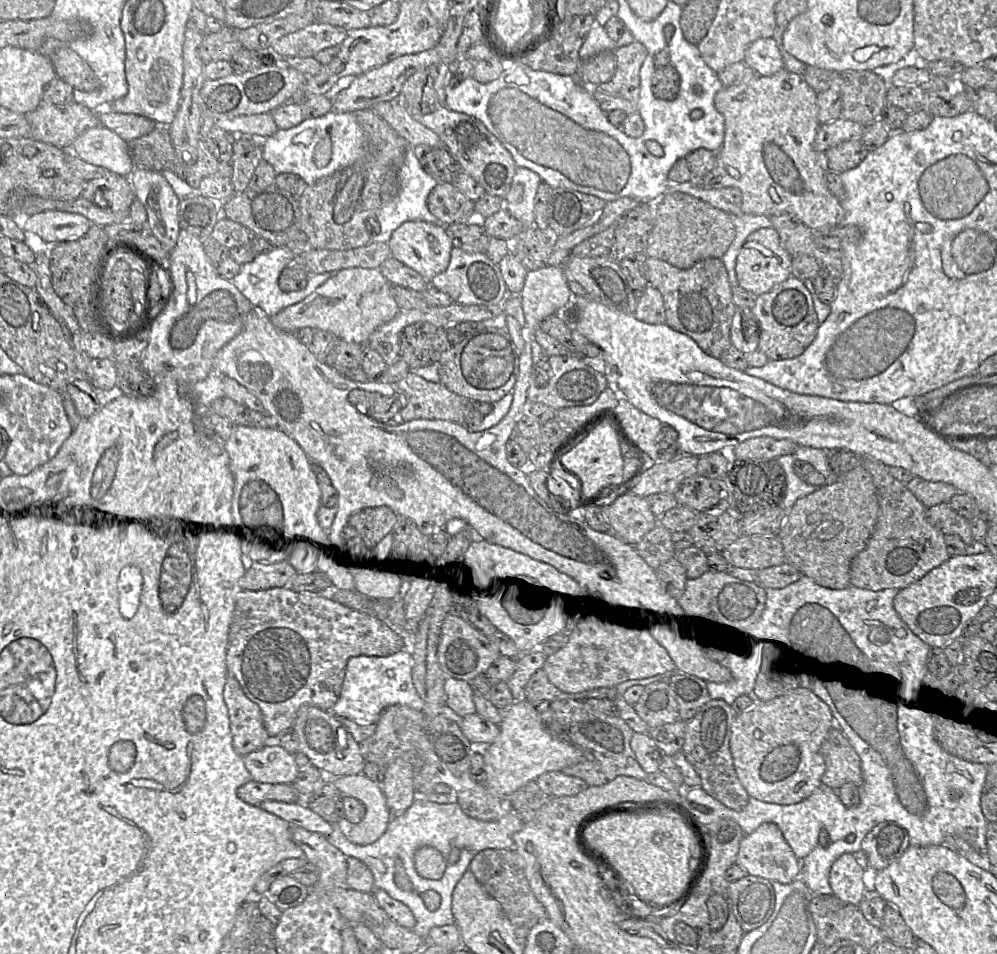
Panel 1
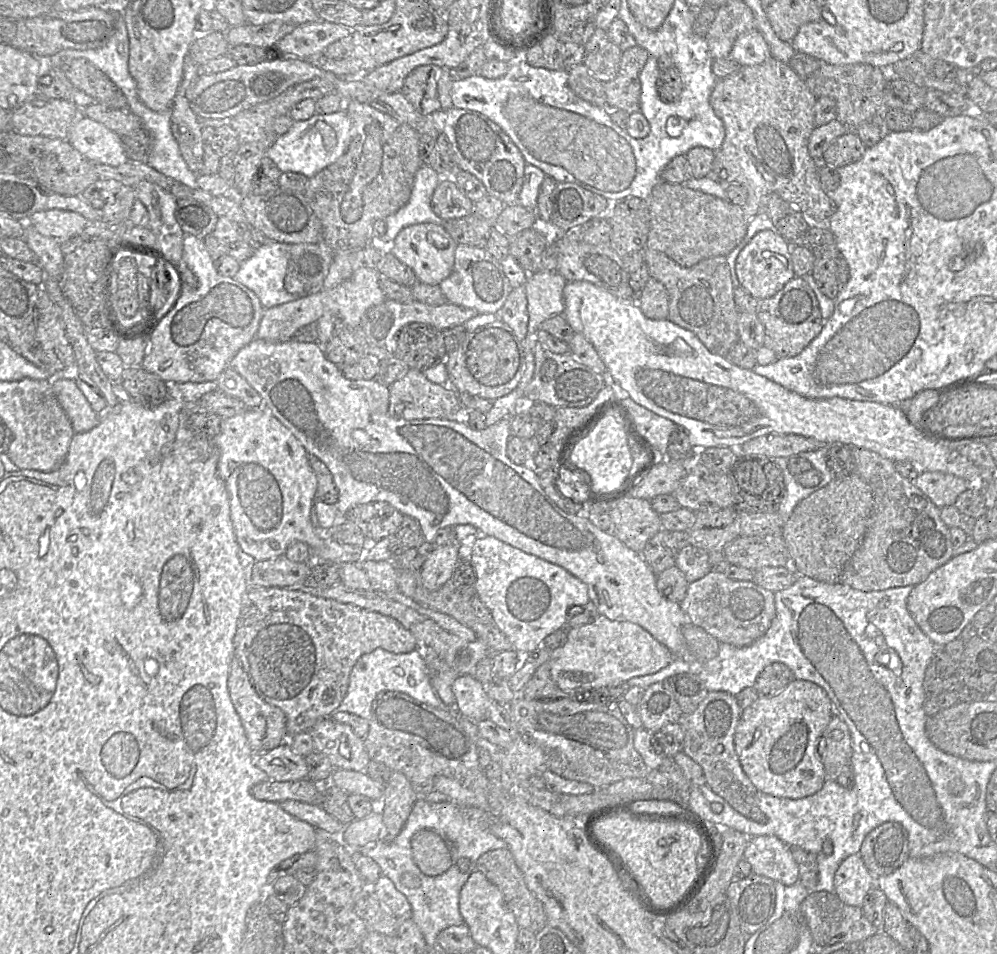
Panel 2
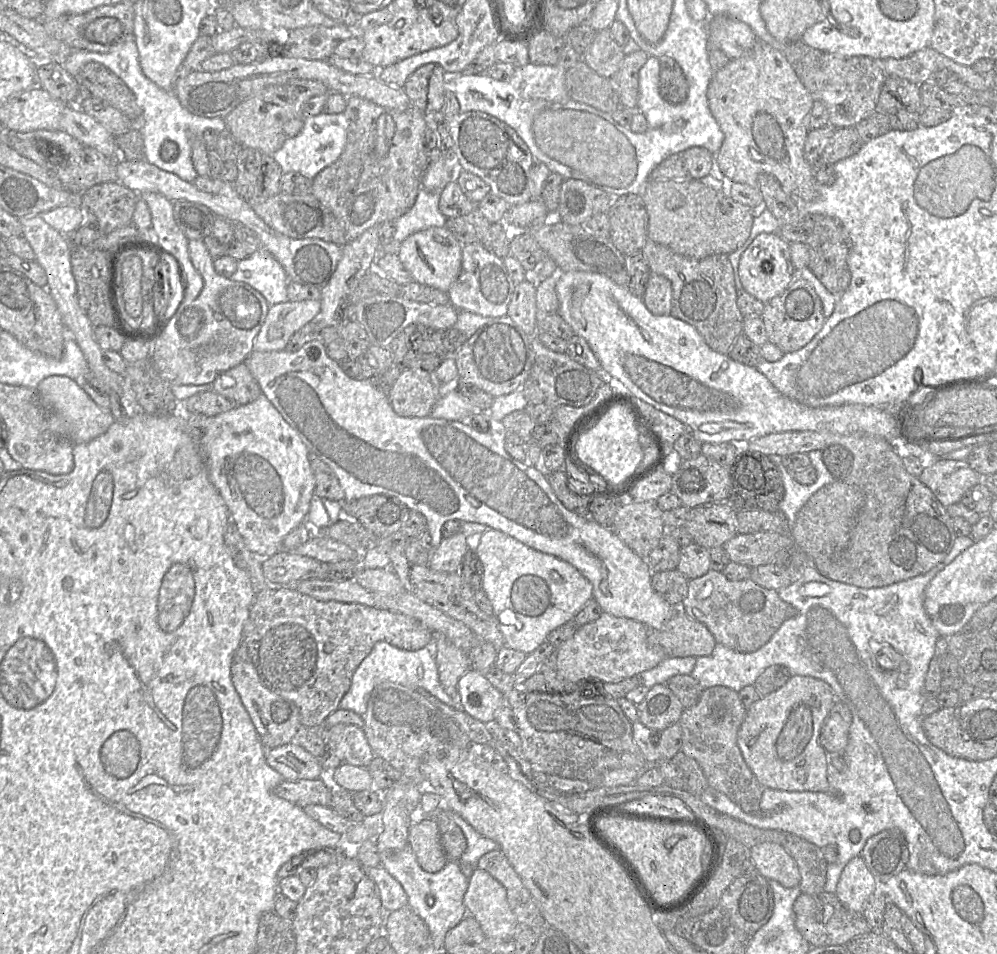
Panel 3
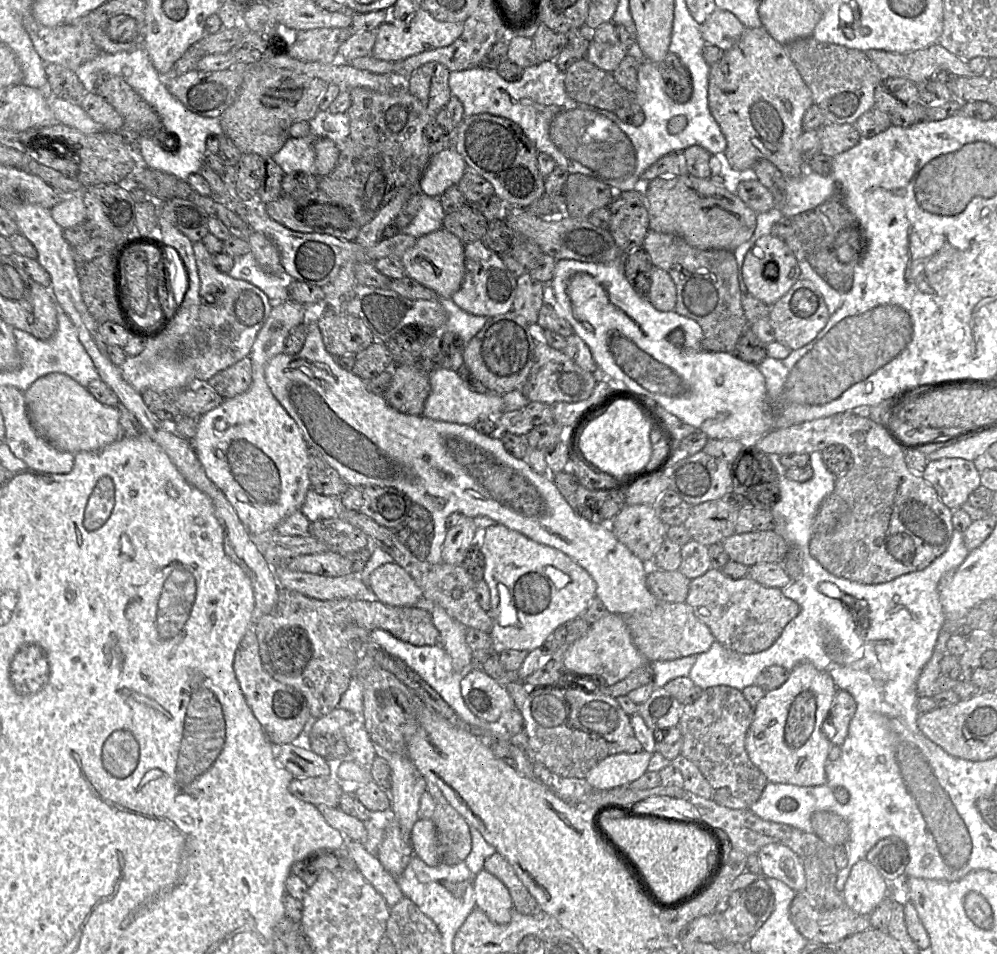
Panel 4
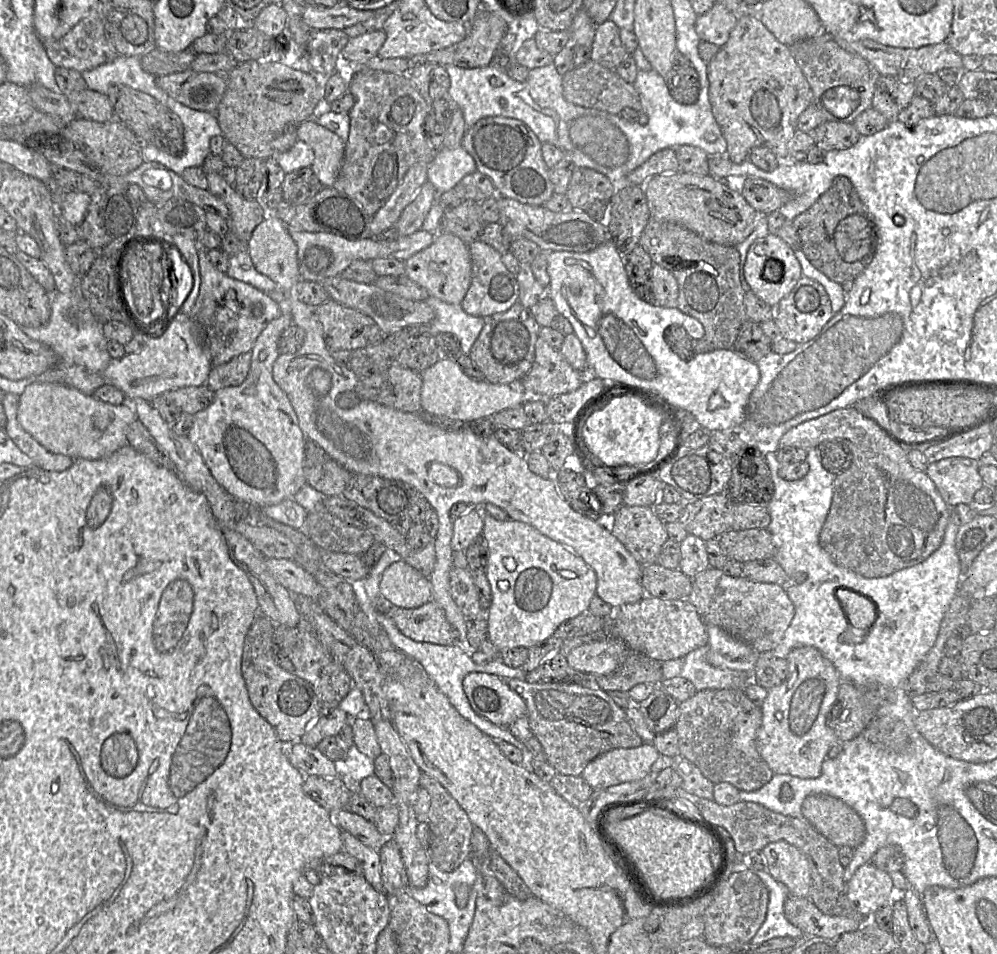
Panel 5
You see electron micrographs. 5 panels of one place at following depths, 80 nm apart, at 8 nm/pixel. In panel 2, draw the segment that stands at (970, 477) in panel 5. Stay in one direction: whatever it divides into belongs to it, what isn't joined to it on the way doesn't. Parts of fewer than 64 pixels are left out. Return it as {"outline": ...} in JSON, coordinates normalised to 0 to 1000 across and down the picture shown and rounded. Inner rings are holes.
{"outline":[[[926,494],[916,505],[942,532],[957,529],[962,518],[973,510],[969,502],[943,494]]]}

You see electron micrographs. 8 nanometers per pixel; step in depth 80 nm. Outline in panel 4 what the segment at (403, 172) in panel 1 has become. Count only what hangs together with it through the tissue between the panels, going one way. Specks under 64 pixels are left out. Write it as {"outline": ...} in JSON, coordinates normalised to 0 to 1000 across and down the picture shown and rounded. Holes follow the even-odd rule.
{"outline":[[[423,203],[422,215],[417,226],[401,243],[419,249],[442,240],[446,225],[439,206]]]}

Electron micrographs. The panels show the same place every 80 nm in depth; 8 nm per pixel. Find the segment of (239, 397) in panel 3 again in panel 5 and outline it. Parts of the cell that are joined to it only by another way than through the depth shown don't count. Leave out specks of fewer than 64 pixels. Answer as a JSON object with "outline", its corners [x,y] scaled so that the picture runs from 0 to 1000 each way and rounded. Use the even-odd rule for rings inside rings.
{"outline":[[[252,368],[243,370],[231,378],[214,384],[207,404],[215,411],[231,405],[240,405],[247,397],[252,385]]]}

